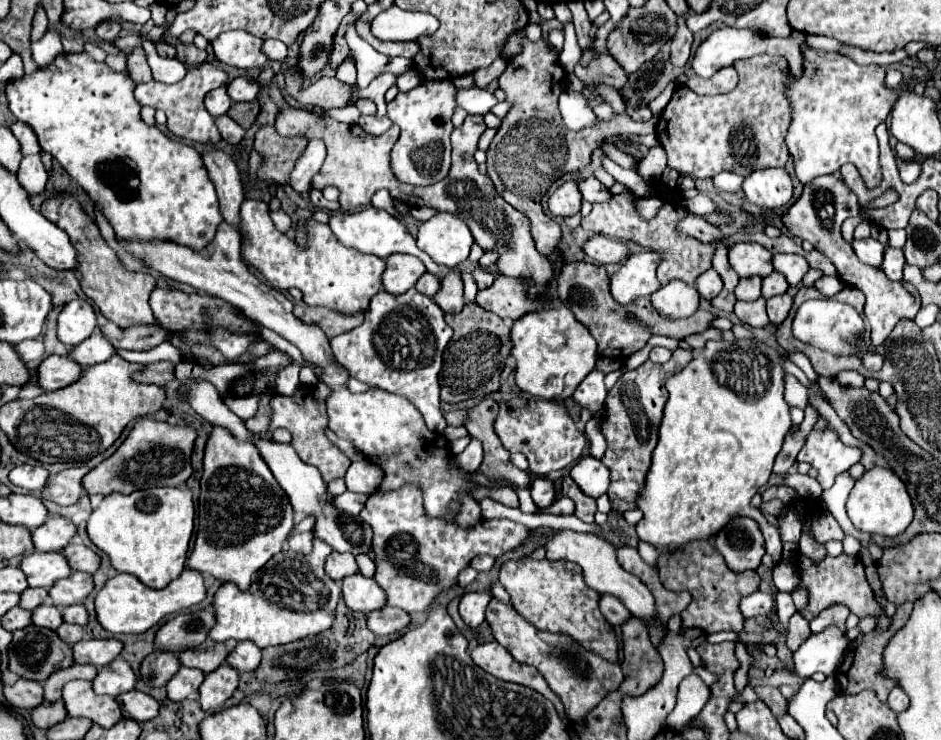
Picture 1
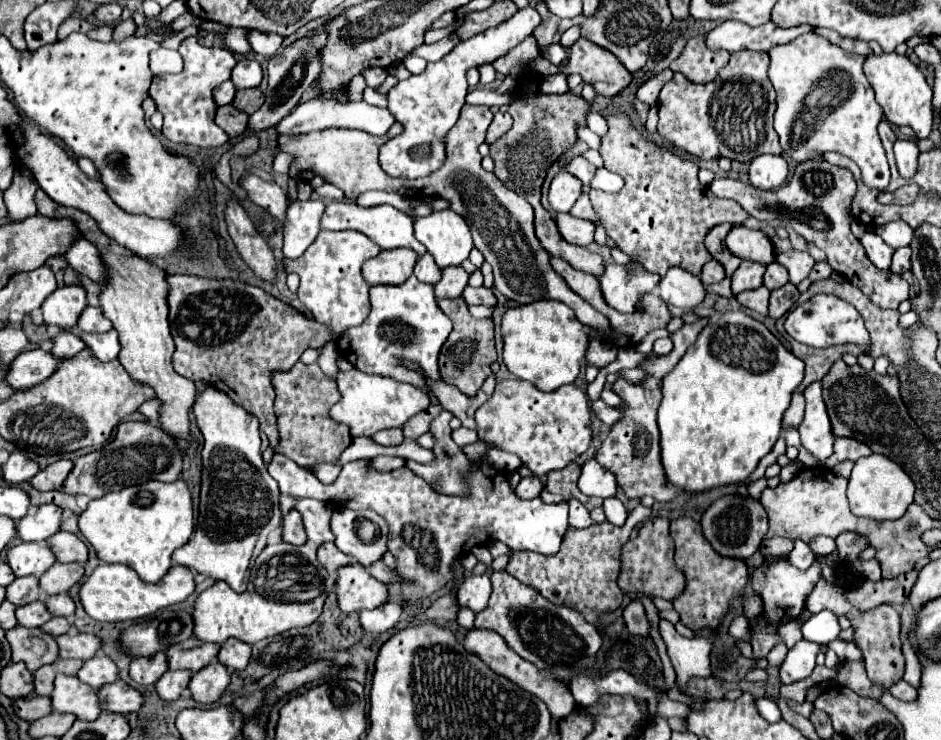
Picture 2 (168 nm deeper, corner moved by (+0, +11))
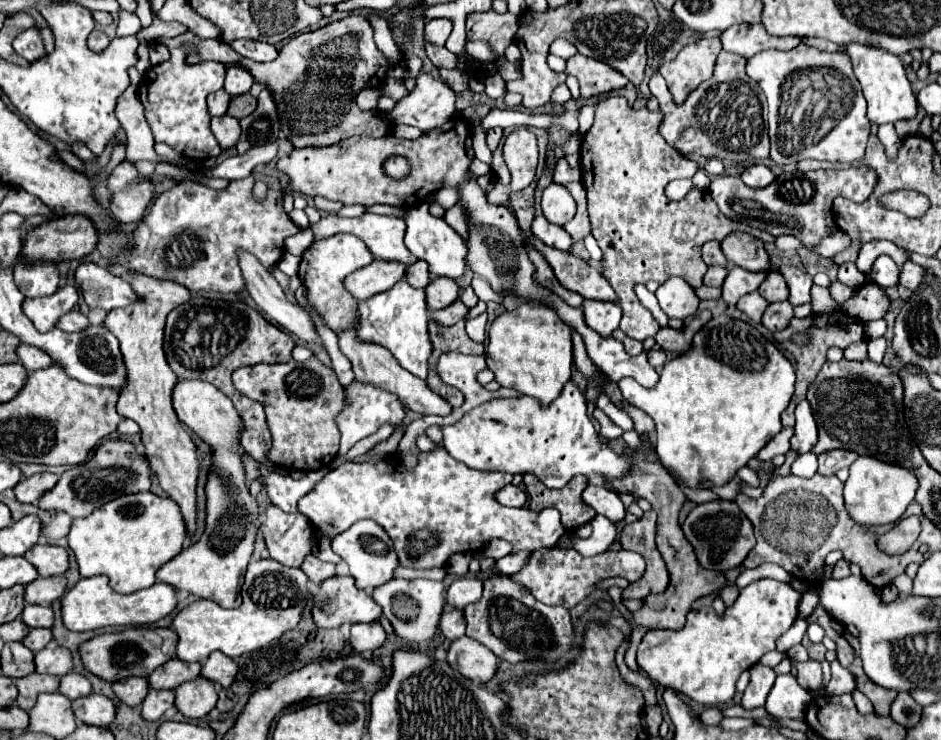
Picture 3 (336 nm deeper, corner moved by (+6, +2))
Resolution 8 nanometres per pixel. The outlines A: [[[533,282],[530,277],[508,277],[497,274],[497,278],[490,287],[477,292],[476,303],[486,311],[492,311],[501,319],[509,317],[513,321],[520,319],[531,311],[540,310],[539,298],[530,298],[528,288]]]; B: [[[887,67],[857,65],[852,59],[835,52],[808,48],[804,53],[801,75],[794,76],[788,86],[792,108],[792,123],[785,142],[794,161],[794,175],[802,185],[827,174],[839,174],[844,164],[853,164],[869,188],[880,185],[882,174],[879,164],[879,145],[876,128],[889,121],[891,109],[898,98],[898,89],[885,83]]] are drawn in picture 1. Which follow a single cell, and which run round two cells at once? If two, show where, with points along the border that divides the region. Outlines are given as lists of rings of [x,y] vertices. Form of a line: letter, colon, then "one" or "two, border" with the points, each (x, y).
A: one
B: one

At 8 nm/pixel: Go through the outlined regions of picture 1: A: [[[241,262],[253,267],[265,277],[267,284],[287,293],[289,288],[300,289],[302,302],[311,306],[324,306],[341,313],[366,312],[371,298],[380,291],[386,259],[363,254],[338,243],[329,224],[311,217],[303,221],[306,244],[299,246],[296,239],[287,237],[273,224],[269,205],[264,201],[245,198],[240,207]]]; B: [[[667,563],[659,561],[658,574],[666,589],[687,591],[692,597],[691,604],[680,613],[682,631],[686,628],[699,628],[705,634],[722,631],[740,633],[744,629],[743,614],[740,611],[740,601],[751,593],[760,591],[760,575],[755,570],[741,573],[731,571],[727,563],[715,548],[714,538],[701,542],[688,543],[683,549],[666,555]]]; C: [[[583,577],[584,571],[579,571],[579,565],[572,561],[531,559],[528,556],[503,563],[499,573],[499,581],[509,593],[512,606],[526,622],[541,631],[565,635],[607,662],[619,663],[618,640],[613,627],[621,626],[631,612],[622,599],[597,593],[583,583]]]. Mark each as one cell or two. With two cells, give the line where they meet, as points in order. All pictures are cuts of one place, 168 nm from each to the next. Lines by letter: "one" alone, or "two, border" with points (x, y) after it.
A: one
B: one
C: two, border (600, 594), (597, 601), (598, 608), (602, 616), (613, 626)

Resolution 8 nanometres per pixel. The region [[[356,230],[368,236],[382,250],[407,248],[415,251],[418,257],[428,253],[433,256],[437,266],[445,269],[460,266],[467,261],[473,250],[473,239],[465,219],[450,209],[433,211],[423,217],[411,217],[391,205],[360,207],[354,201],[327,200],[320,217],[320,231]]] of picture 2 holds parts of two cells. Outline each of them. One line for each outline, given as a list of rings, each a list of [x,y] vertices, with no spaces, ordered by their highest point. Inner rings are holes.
[[[327,200],[323,215],[320,217],[320,231],[356,230],[368,236],[382,250],[407,248],[415,251],[418,257],[426,253],[426,248],[414,236],[414,217],[391,205],[360,207],[354,201]]]
[[[450,209],[414,217],[414,236],[442,269],[462,265],[474,247],[469,225]]]

